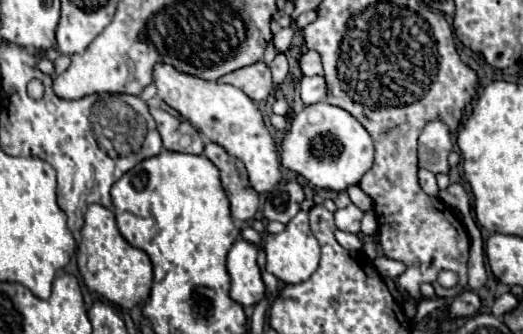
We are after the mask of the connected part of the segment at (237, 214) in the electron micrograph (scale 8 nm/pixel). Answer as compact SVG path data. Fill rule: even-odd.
M205 142L203 154L219 168L223 188L231 202L231 214L237 220L251 220L259 208L259 194L247 182L247 170L237 158L231 158L223 146L215 142Z

